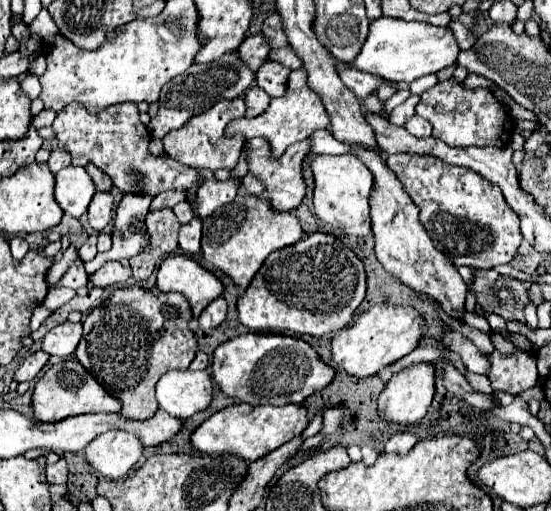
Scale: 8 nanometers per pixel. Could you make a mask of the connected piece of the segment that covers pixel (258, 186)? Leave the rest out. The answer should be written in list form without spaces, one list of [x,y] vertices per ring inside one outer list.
[[[248,173],[246,177],[242,177],[242,185],[246,187],[246,191],[248,193],[252,193],[252,195],[260,195],[260,193],[264,193],[264,183],[254,175],[254,173]]]

